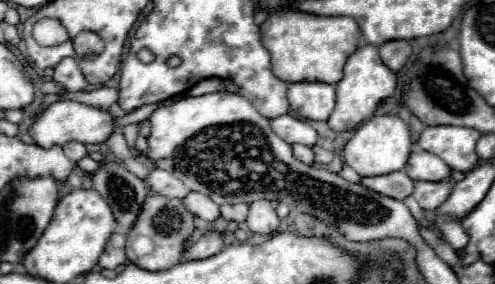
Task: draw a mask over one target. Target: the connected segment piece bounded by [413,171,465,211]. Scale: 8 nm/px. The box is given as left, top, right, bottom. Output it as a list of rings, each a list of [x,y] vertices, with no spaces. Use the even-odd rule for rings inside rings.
[[[451,171],[451,175],[443,181],[417,181],[413,197],[425,211],[435,211],[453,191],[455,183],[459,183],[465,177],[461,171]]]

